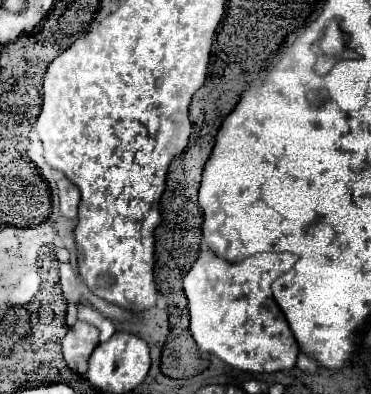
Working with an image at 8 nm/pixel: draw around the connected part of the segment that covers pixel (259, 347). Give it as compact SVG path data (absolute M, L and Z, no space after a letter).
M202 247L184 279L184 293L190 309L190 333L200 351L212 353L230 367L246 373L292 369L300 349L288 321L274 303L270 285L276 277L286 273L296 259L298 257L290 253L260 253L232 265Z

